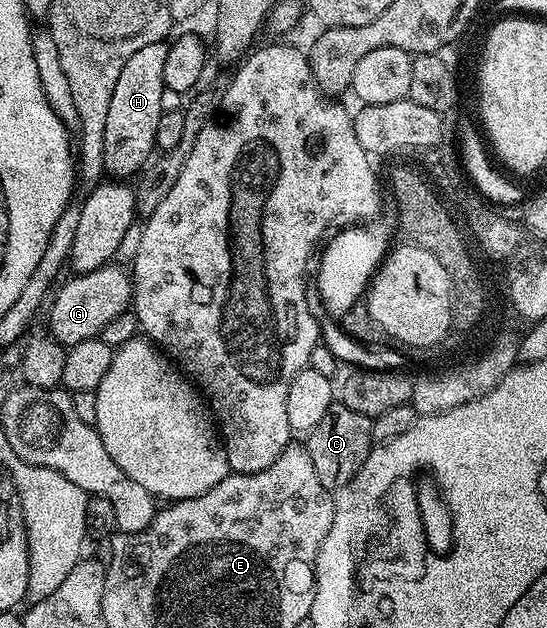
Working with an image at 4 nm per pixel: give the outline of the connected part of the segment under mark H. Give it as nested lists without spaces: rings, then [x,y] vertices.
[[[149,42],[149,46],[141,46],[141,50],[132,54],[129,62],[121,66],[121,78],[117,78],[117,86],[113,86],[109,115],[105,117],[105,166],[108,177],[134,177],[156,151],[157,124],[165,111],[163,67],[167,49],[168,45],[164,42]]]

